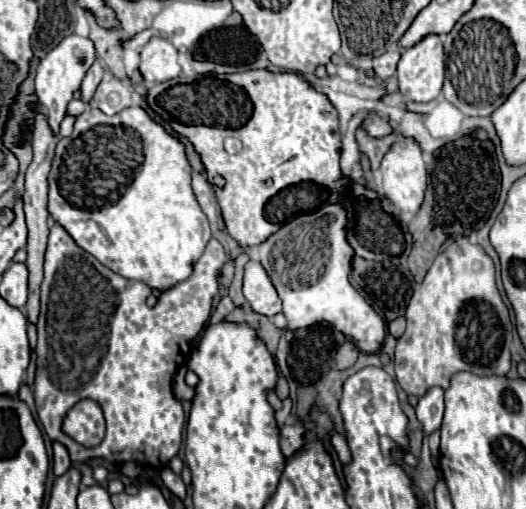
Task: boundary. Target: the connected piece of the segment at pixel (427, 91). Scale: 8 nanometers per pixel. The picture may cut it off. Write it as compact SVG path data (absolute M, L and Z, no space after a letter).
M438 35L424 37L418 45L404 51L398 63L400 93L416 103L440 97L444 83L444 51Z

